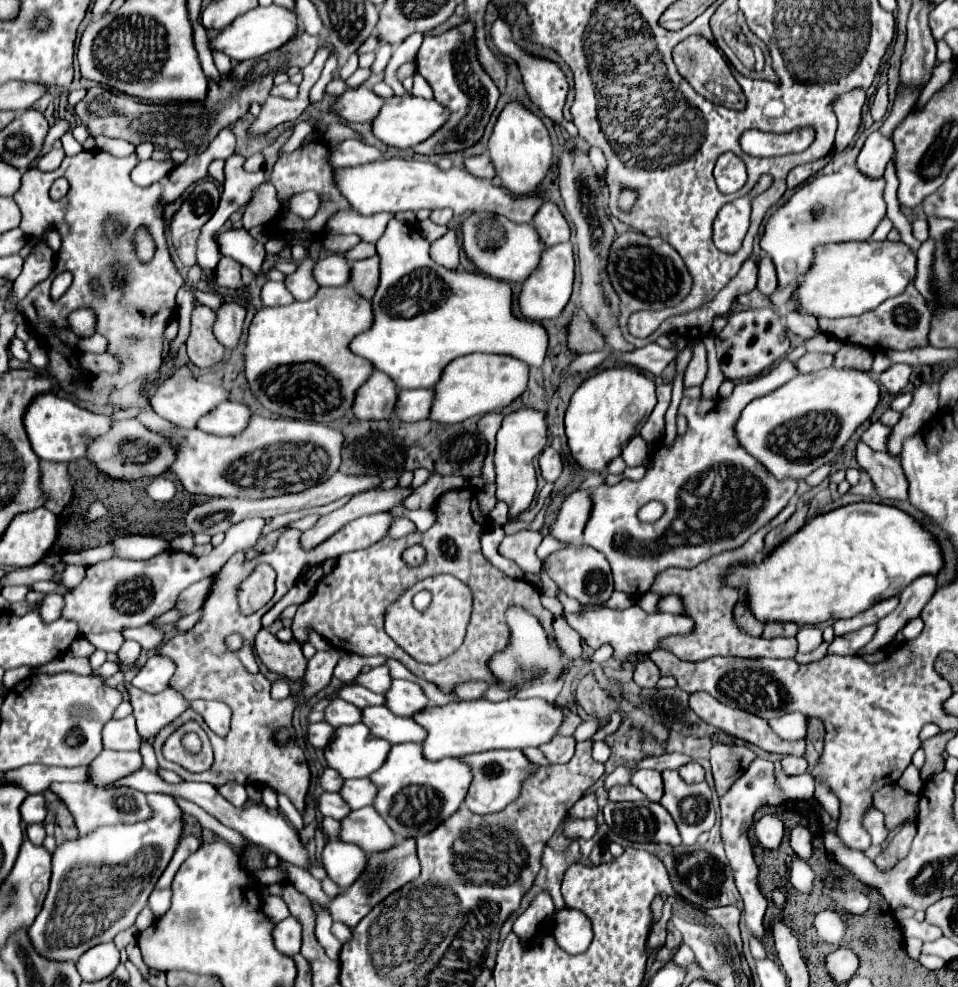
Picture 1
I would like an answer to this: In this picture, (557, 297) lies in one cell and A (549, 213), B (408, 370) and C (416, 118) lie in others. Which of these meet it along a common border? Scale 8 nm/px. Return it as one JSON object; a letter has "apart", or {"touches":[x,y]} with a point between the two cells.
{"A":{"touches":[557,243]},"B":{"touches":[530,321]},"C":"apart"}

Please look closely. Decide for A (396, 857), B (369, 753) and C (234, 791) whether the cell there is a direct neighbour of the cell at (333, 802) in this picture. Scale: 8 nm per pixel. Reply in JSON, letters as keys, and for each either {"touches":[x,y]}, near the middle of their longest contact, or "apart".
{"A":"apart","B":"apart","C":"apart"}

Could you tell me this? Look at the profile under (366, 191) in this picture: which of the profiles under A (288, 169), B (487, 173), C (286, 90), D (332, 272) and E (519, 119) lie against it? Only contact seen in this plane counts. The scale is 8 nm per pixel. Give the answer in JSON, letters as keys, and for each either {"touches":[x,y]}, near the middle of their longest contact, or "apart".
{"A":{"touches":[339,190]},"B":{"touches":[474,175]},"C":"apart","D":"apart","E":{"touches":[517,196]}}

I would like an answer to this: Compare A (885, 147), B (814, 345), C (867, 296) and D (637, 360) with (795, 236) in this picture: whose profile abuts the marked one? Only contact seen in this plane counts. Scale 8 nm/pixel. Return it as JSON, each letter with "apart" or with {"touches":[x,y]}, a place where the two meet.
{"A":{"touches":[866,175]},"B":"apart","C":{"touches":[823,244]},"D":"apart"}

